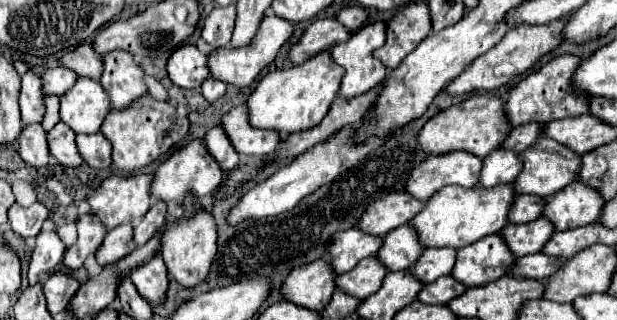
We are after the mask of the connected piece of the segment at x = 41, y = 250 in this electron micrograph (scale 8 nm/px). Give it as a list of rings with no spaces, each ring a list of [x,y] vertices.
[[[42,229],[40,235],[36,237],[36,249],[30,261],[30,271],[28,271],[30,285],[40,281],[40,273],[50,273],[62,261],[64,251],[66,245],[62,243],[56,229]]]

